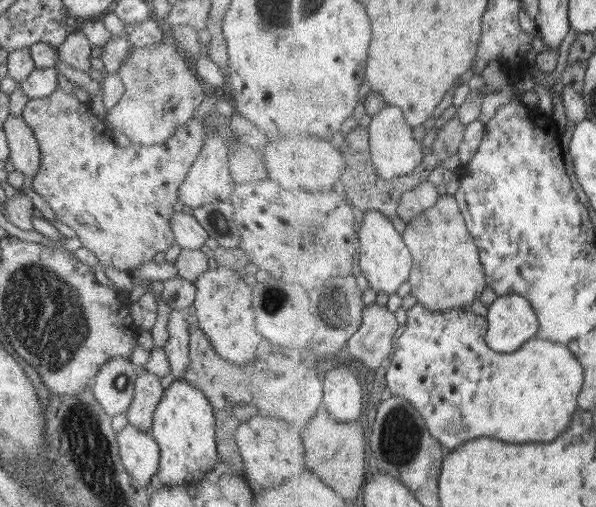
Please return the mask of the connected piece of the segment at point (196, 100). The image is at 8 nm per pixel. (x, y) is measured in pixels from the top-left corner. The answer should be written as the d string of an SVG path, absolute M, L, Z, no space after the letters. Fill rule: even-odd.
M169 43L152 47L132 46L129 57L117 67L124 85L124 94L107 111L107 129L121 131L132 144L157 144L169 140L202 104L205 93L179 52Z

